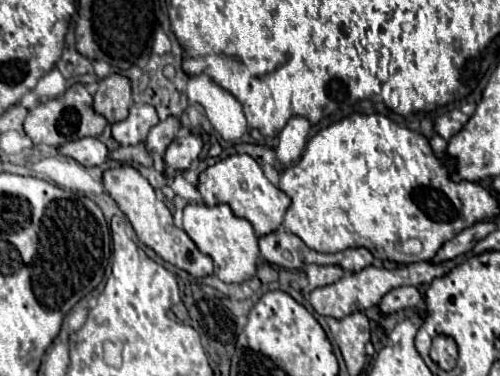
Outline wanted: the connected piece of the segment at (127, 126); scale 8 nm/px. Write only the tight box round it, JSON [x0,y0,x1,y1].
[112,105,158,145]

